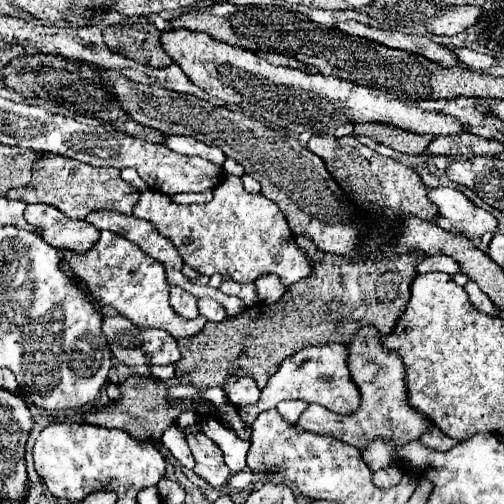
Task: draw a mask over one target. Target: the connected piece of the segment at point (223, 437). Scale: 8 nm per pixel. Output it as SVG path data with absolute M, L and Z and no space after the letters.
M206 416L202 422L202 432L210 436L220 450L224 452L224 460L232 472L240 472L246 468L246 452L250 448L250 442L244 442L236 436L234 430L224 428L216 418Z

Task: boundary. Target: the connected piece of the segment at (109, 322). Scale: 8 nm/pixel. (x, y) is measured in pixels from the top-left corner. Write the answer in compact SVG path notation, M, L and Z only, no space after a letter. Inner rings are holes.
M92 300L98 308L98 312L104 318L104 334L108 338L108 344L112 348L112 354L126 366L168 366L168 364L176 364L176 360L180 360L180 350L178 350L178 342L172 334L164 332L164 330L140 330L136 328L130 320L126 320L124 316L118 316L112 308L100 308L96 300Z

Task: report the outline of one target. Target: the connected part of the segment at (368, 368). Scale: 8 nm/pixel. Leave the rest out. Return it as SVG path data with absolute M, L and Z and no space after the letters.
M364 326L364 328L360 328L360 332L356 332L356 336L352 336L352 344L346 344L348 370L352 374L352 382L356 384L356 388L360 390L360 396L362 396L360 408L356 412L352 412L350 416L338 416L336 412L328 412L318 404L310 404L302 412L300 422L296 422L294 428L338 438L342 442L356 446L358 450L368 448L368 444L372 440L384 440L384 438L386 440L394 438L394 442L390 442L392 448L404 446L408 442L420 440L420 436L424 432L428 432L428 428L432 426L432 420L428 416L424 416L422 412L414 410L408 402L408 386L404 380L404 362L400 360L398 352L384 348L382 338L384 336L380 336L378 328Z

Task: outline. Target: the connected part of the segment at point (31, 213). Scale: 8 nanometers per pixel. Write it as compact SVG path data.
M48 204L26 206L24 218L28 224L34 224L42 232L42 240L54 248L86 252L94 246L100 234L86 220L70 220L58 208Z

